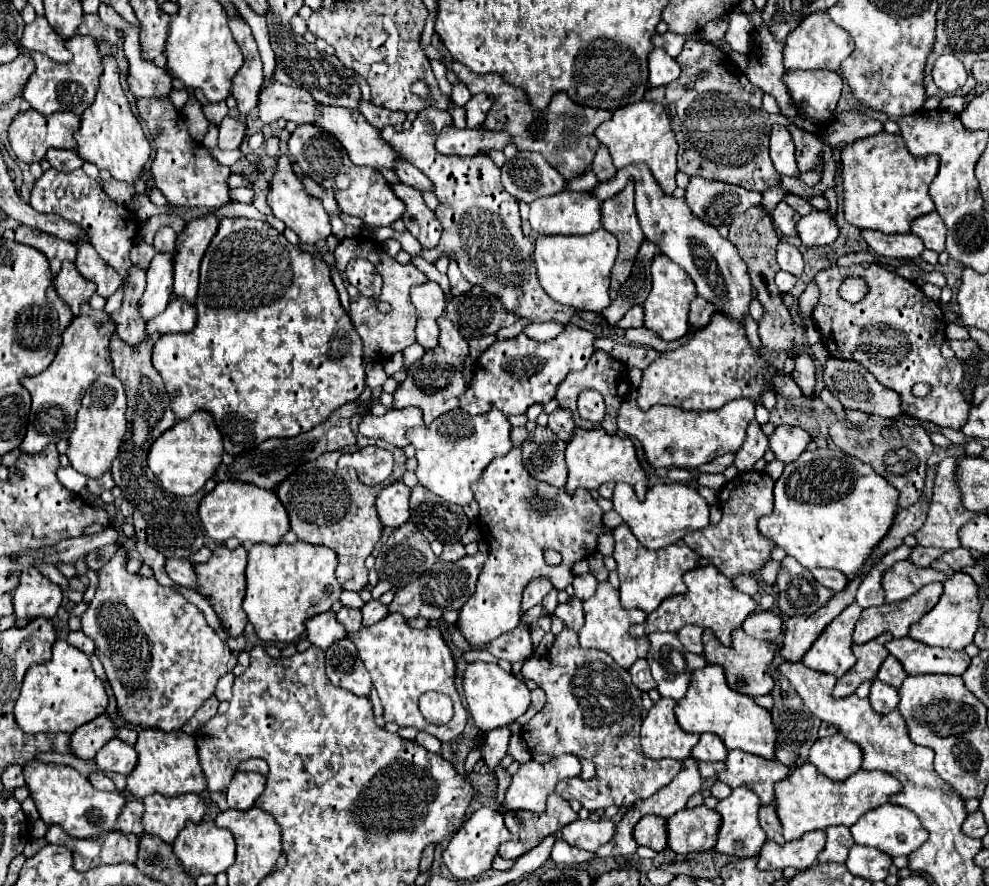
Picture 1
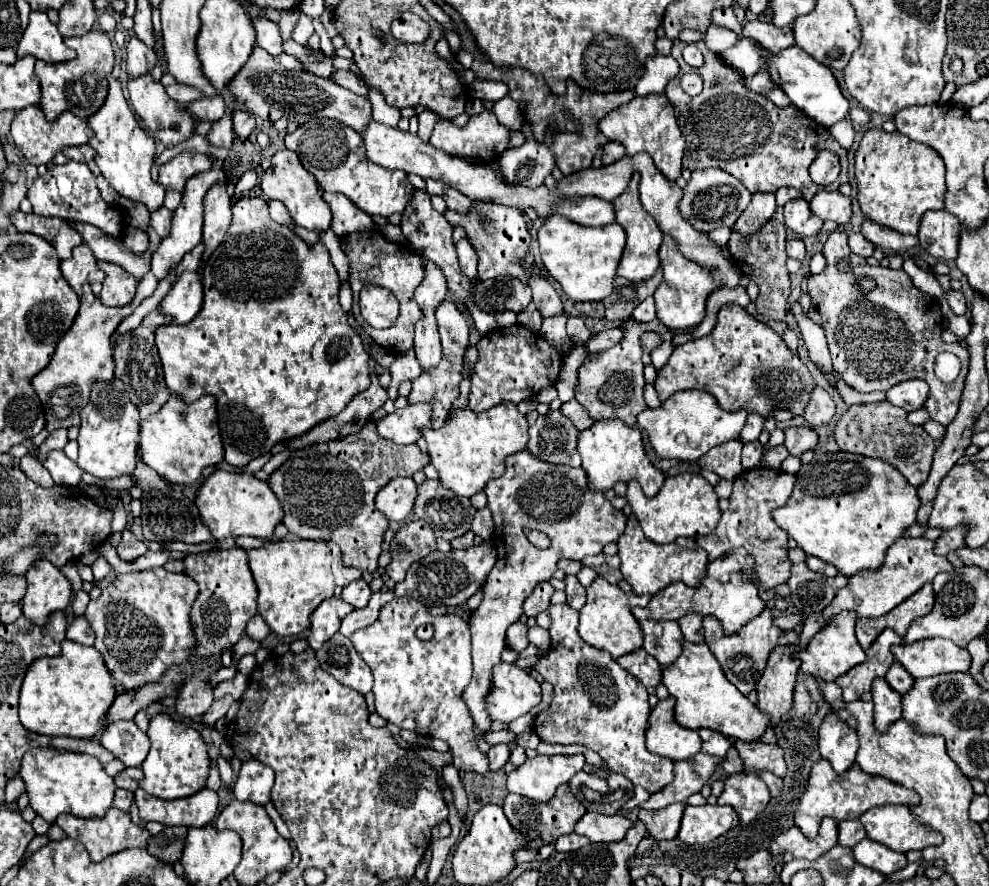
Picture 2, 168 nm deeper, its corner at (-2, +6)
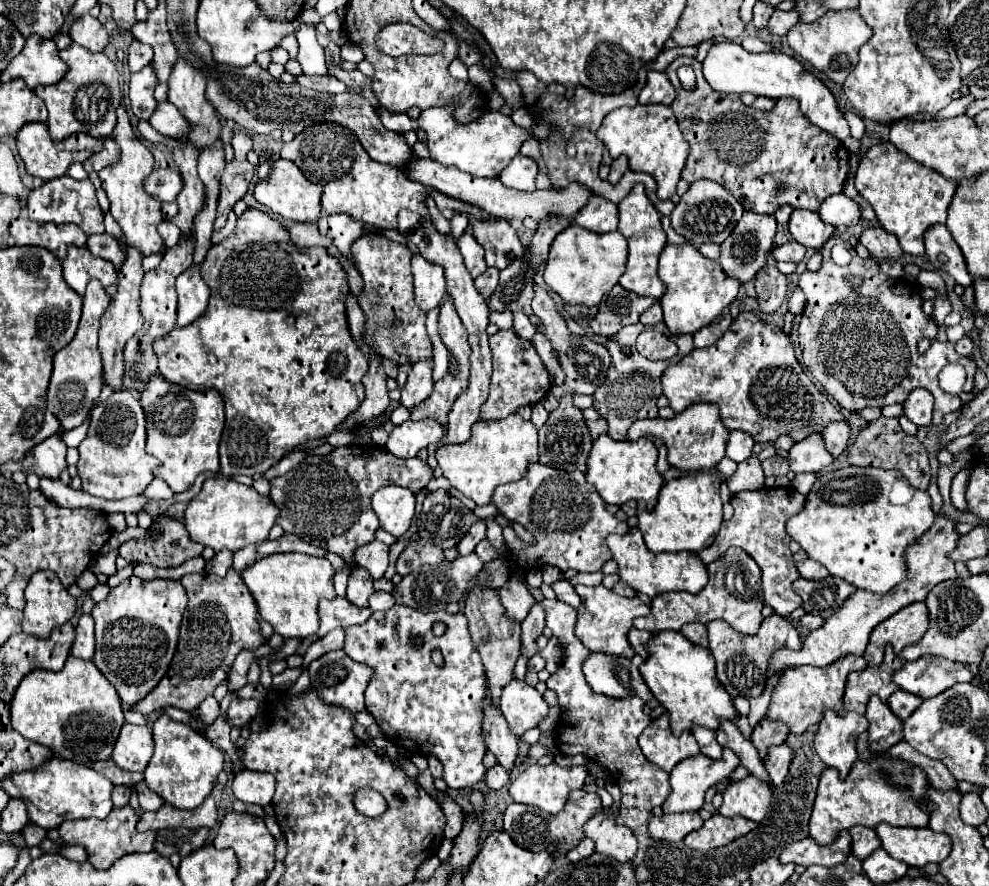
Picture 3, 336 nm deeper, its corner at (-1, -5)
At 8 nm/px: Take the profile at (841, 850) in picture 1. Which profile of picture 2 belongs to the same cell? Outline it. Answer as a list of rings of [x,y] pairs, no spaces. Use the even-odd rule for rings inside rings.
[[[844,820],[838,822],[838,844],[842,846],[856,846],[860,840],[866,838],[866,830],[862,828],[860,820]]]

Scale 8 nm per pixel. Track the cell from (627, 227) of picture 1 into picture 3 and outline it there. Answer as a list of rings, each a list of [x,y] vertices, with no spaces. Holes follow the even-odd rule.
[[[637,183],[631,189],[631,193],[617,207],[619,207],[619,233],[629,241],[627,269],[621,275],[619,283],[627,291],[659,299],[663,295],[665,287],[663,287],[661,279],[657,277],[657,259],[659,259],[659,253],[663,251],[663,247],[667,245],[665,231],[661,229],[661,221],[659,221],[661,215],[657,213],[657,209],[653,207],[651,199],[647,197],[643,183]]]

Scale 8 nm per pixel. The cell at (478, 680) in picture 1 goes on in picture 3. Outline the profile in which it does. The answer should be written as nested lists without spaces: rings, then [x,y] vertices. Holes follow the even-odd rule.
[[[513,677],[511,683],[505,685],[501,695],[501,711],[513,735],[523,735],[527,729],[537,727],[547,715],[547,709],[549,705],[543,695],[525,681]]]

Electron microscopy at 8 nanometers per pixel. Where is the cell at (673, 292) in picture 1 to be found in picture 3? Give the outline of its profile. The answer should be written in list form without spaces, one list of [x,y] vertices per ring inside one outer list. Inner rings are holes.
[[[667,245],[659,255],[659,279],[665,283],[665,293],[659,299],[663,319],[673,335],[697,333],[721,315],[725,307],[737,297],[739,283],[727,277],[717,261],[703,257],[691,245]]]

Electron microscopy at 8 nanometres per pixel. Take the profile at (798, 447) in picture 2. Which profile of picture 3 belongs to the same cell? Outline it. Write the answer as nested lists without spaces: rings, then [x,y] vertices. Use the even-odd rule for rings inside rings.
[[[813,433],[807,439],[793,443],[793,447],[789,449],[789,467],[795,473],[805,473],[805,471],[817,473],[831,463],[833,463],[833,457],[825,451],[823,439],[819,433]]]

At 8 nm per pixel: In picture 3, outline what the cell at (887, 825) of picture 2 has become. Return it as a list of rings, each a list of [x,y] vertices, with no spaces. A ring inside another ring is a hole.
[[[879,823],[875,827],[881,847],[897,861],[903,861],[913,867],[927,863],[941,863],[949,857],[951,843],[943,833],[933,833],[927,827],[893,827],[889,823]]]

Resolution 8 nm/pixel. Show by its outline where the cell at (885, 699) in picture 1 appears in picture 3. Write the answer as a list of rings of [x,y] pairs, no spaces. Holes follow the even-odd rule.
[[[877,695],[869,699],[865,715],[869,719],[869,749],[873,753],[883,753],[903,739],[901,719],[889,709],[887,703],[877,699]]]

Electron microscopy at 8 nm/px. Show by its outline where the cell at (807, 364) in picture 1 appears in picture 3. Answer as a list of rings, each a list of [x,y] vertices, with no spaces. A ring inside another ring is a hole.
[[[831,421],[823,431],[821,431],[825,449],[837,459],[849,441],[849,425],[845,421]]]

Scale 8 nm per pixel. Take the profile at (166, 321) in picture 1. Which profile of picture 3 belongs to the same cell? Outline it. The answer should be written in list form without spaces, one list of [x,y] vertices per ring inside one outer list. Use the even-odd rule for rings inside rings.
[[[193,265],[177,279],[177,295],[179,295],[179,309],[177,309],[177,325],[187,327],[205,315],[209,305],[209,287],[205,285],[203,277],[199,275],[199,267]]]

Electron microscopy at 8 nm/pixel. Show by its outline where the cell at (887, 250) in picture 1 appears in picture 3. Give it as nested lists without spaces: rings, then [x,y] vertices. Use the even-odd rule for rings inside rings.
[[[881,227],[865,229],[861,233],[859,241],[863,247],[867,247],[871,257],[875,257],[877,261],[891,261],[891,259],[899,259],[903,255],[903,251],[897,243],[897,237],[883,231]]]

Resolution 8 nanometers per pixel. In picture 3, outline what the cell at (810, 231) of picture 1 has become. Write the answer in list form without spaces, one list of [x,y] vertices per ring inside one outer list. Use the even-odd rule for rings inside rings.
[[[831,195],[829,199],[825,199],[819,207],[819,217],[823,223],[827,225],[843,225],[843,227],[851,227],[861,219],[861,211],[857,207],[857,203],[849,197],[841,195]]]

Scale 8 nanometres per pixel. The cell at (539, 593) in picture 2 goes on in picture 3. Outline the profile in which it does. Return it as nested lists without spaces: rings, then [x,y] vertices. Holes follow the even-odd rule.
[[[535,603],[529,611],[529,615],[525,617],[525,621],[521,623],[521,629],[523,629],[521,643],[525,649],[525,651],[521,651],[523,655],[533,657],[537,653],[535,651],[535,639],[543,633],[543,627],[545,627],[545,609],[539,603]]]

